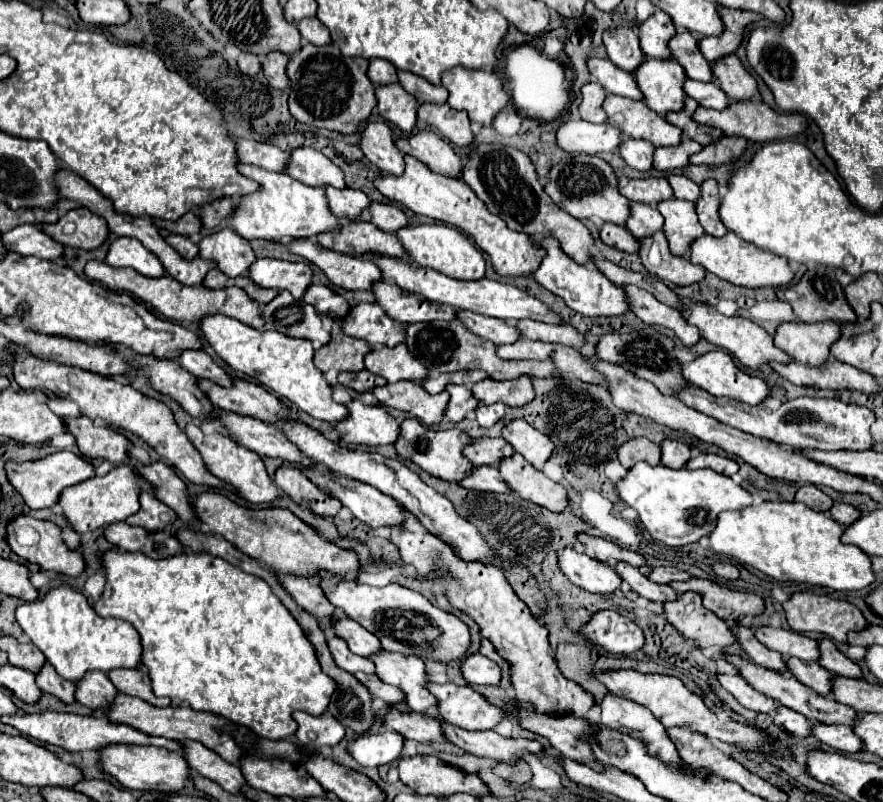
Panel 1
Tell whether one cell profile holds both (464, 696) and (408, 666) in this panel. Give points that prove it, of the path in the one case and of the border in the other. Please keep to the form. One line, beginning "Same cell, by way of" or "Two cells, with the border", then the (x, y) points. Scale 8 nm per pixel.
Two cells, with the border (429, 682), (429, 692), (432, 693), (432, 695), (437, 699), (436, 712)

